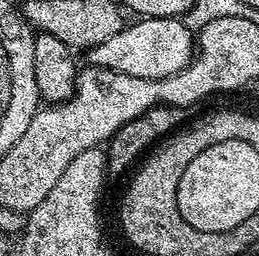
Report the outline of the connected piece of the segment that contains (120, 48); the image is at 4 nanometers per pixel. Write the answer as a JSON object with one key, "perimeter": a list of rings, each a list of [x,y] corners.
{"perimeter":[[[168,16],[167,18],[141,18],[136,21],[126,23],[124,30],[115,34],[115,38],[107,38],[107,42],[99,42],[99,46],[88,49],[88,63],[95,68],[110,68],[123,74],[135,74],[135,78],[167,78],[171,74],[179,74],[193,60],[195,51],[195,32],[194,29],[188,28],[184,19]]]}

